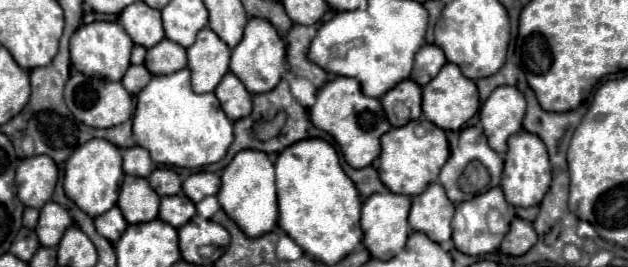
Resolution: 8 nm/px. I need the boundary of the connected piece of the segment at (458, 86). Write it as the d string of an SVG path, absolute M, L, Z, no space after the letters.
M444 64L434 80L422 86L422 114L444 130L462 130L462 126L478 112L478 90L472 80L468 80L456 64Z

